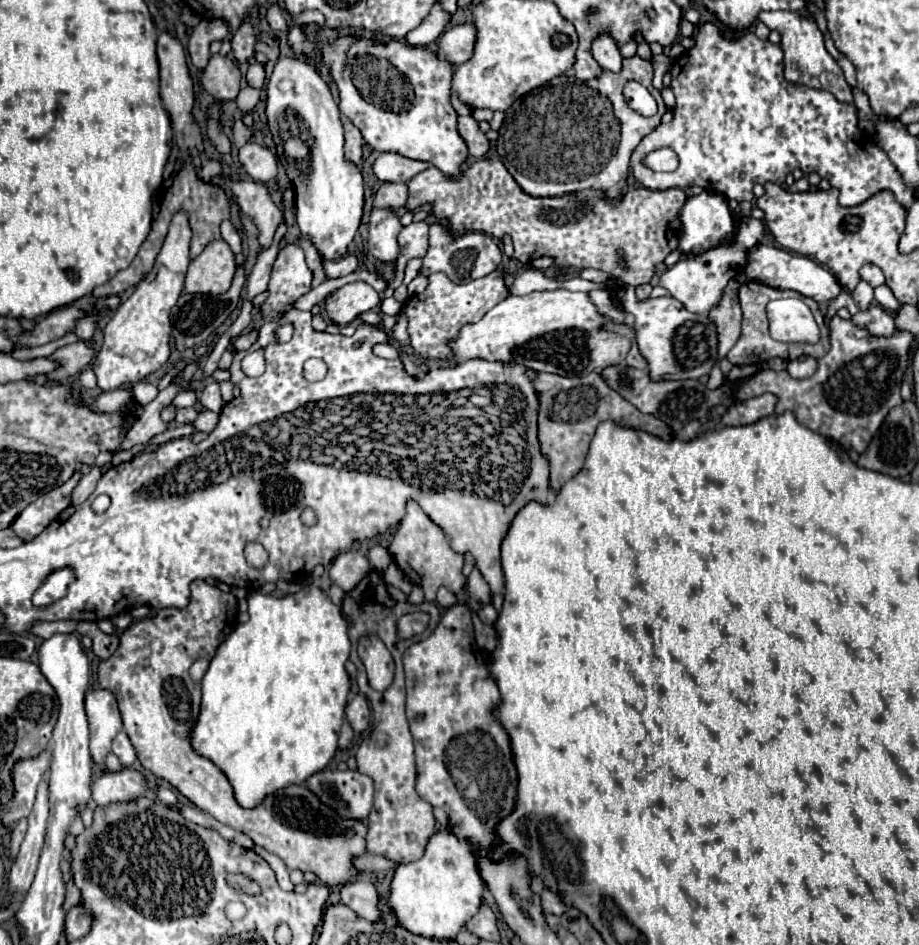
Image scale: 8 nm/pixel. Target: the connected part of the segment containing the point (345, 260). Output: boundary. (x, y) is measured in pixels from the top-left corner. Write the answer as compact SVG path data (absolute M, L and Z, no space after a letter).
M348 252L346 256L336 258L336 260L324 260L324 270L326 270L328 278L346 276L346 274L354 272L356 268L358 268L358 258L352 252Z

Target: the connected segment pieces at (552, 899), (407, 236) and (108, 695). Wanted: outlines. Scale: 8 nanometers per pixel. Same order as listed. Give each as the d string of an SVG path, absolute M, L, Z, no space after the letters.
M544 888L544 892L540 894L540 898L542 898L542 910L544 910L544 914L562 916L566 912L566 906L562 904L562 900L560 900L558 894L554 894L554 892L550 892L550 890Z
M412 222L402 228L398 234L398 248L400 256L396 262L396 271L393 281L384 290L385 297L393 296L404 278L404 268L410 258L424 258L424 252L428 250L428 224L426 222Z
M92 688L86 694L86 714L90 722L90 754L102 766L110 752L114 736L122 730L122 718L116 696L104 688Z

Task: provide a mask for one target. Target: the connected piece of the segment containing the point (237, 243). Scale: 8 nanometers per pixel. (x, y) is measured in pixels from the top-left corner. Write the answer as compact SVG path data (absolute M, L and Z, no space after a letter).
M224 220L224 222L220 224L220 231L222 238L230 244L232 252L234 252L234 254L240 254L240 252L242 252L242 238L240 238L240 234L234 230L232 222L230 222L230 220Z

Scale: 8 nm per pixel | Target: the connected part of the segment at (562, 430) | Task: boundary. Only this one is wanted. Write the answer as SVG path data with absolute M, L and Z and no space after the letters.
M590 372L580 378L564 378L558 374L538 374L534 380L536 392L540 392L540 444L544 454L550 458L550 484L558 490L566 480L580 472L588 444L594 436L594 430L604 420L614 420L622 426L632 426L654 434L662 440L670 440L670 428L652 414L642 414L638 408L628 404L618 392L604 384L598 372Z

